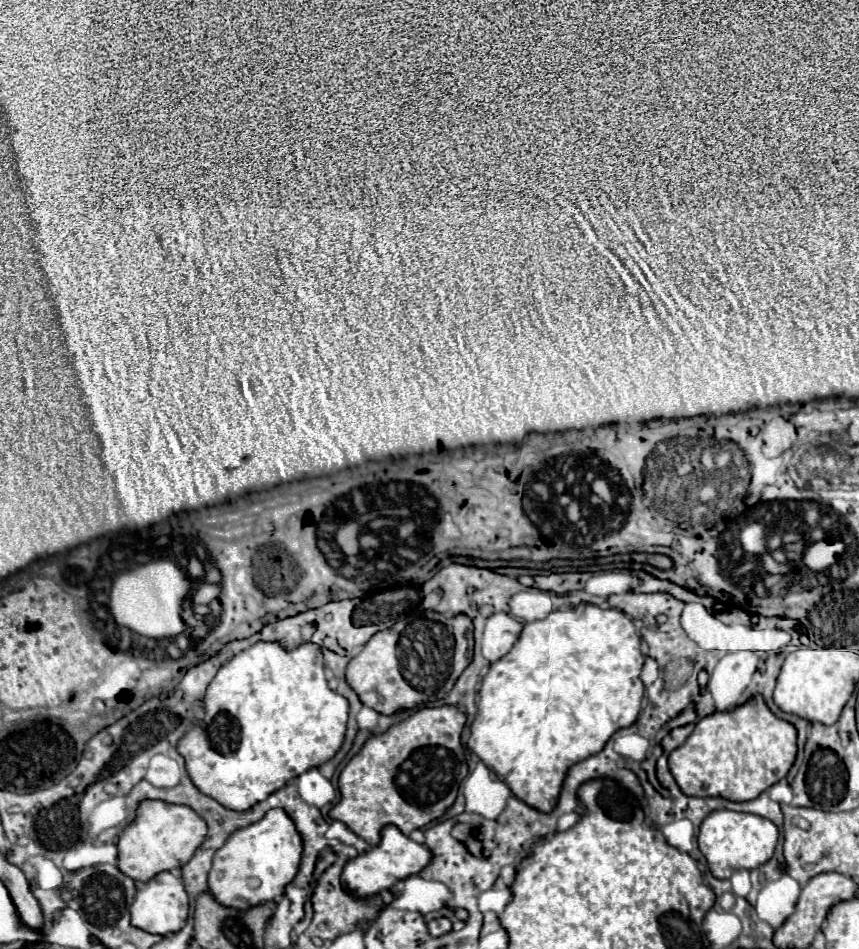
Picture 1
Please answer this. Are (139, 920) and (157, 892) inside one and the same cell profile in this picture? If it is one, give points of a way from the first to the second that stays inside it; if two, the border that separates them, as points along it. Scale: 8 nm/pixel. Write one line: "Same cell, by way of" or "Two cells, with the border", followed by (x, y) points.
Same cell, by way of (149, 903)

